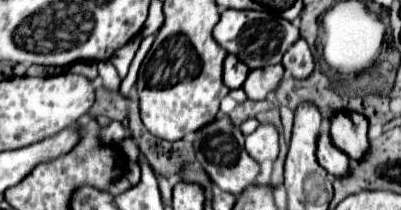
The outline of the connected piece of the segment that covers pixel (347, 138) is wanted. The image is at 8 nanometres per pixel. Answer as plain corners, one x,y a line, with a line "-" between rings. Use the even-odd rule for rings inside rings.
355,112
337,114
331,120
331,140
351,160
363,158
363,154
367,154
369,150
367,120

